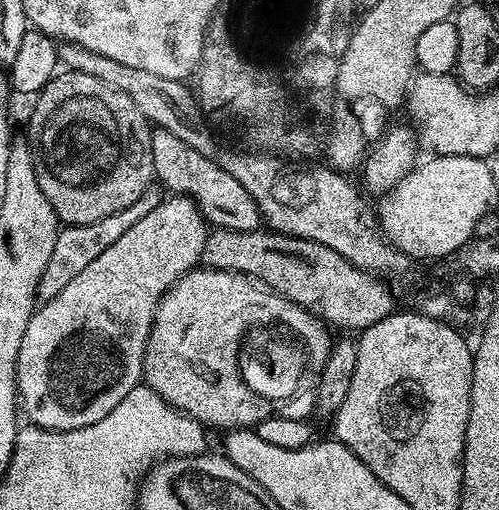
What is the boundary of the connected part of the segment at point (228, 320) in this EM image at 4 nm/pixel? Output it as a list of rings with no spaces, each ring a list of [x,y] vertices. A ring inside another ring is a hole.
[[[201,266],[193,269],[176,282],[160,299],[156,316],[152,322],[152,332],[144,353],[143,382],[154,389],[171,407],[176,407],[184,415],[197,419],[205,428],[248,429],[260,422],[265,414],[265,404],[260,396],[248,390],[238,377],[238,360],[246,333],[261,325],[281,323],[289,327],[295,338],[302,344],[307,358],[322,365],[328,359],[333,340],[328,339],[329,328],[304,307],[283,299],[271,290],[262,289],[259,282],[237,271],[216,271],[213,267]]]

